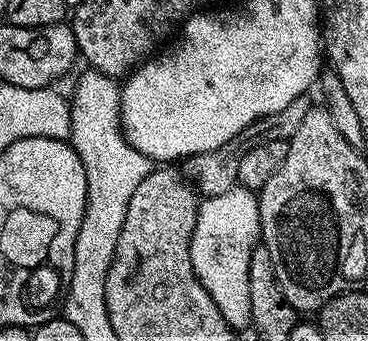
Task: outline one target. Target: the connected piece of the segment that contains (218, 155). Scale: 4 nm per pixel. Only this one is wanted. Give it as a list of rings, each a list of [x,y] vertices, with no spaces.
[[[301,94],[295,100],[291,100],[291,104],[287,104],[287,108],[283,108],[283,112],[272,114],[269,118],[247,127],[243,132],[239,132],[239,136],[227,140],[227,144],[223,144],[211,152],[194,154],[192,158],[188,159],[187,174],[196,189],[205,198],[223,196],[223,192],[231,192],[231,188],[238,185],[239,162],[243,160],[243,156],[247,156],[247,152],[251,152],[251,148],[255,148],[261,142],[290,139],[311,109],[309,100],[311,100],[309,94]]]

